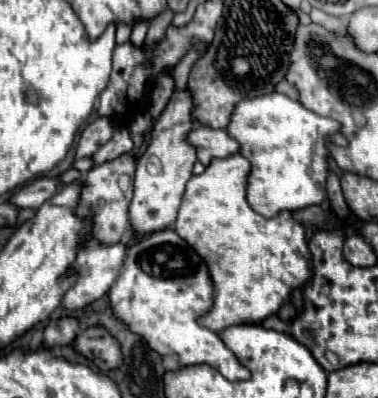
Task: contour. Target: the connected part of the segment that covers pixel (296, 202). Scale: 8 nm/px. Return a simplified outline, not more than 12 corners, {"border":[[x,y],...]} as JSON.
{"border":[[283,93],[239,101],[225,129],[273,217],[325,201],[339,123]]}

